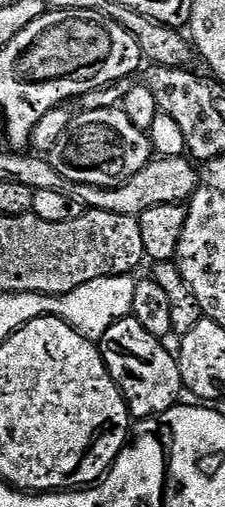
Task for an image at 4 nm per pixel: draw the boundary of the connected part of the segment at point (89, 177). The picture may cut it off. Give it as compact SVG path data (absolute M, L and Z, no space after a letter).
M120 107L100 108L74 115L65 136L51 153L53 169L69 184L117 188L127 183L154 159L153 142L127 118Z

